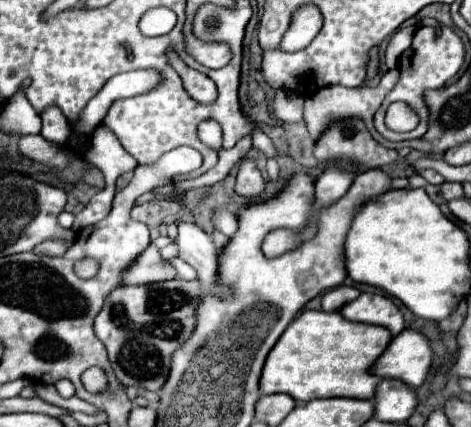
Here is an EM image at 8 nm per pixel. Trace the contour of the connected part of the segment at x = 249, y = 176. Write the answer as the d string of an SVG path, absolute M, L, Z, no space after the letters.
M241 160L239 162L239 174L237 174L237 184L235 192L241 196L257 196L263 190L263 178L261 172L257 170L255 160Z

